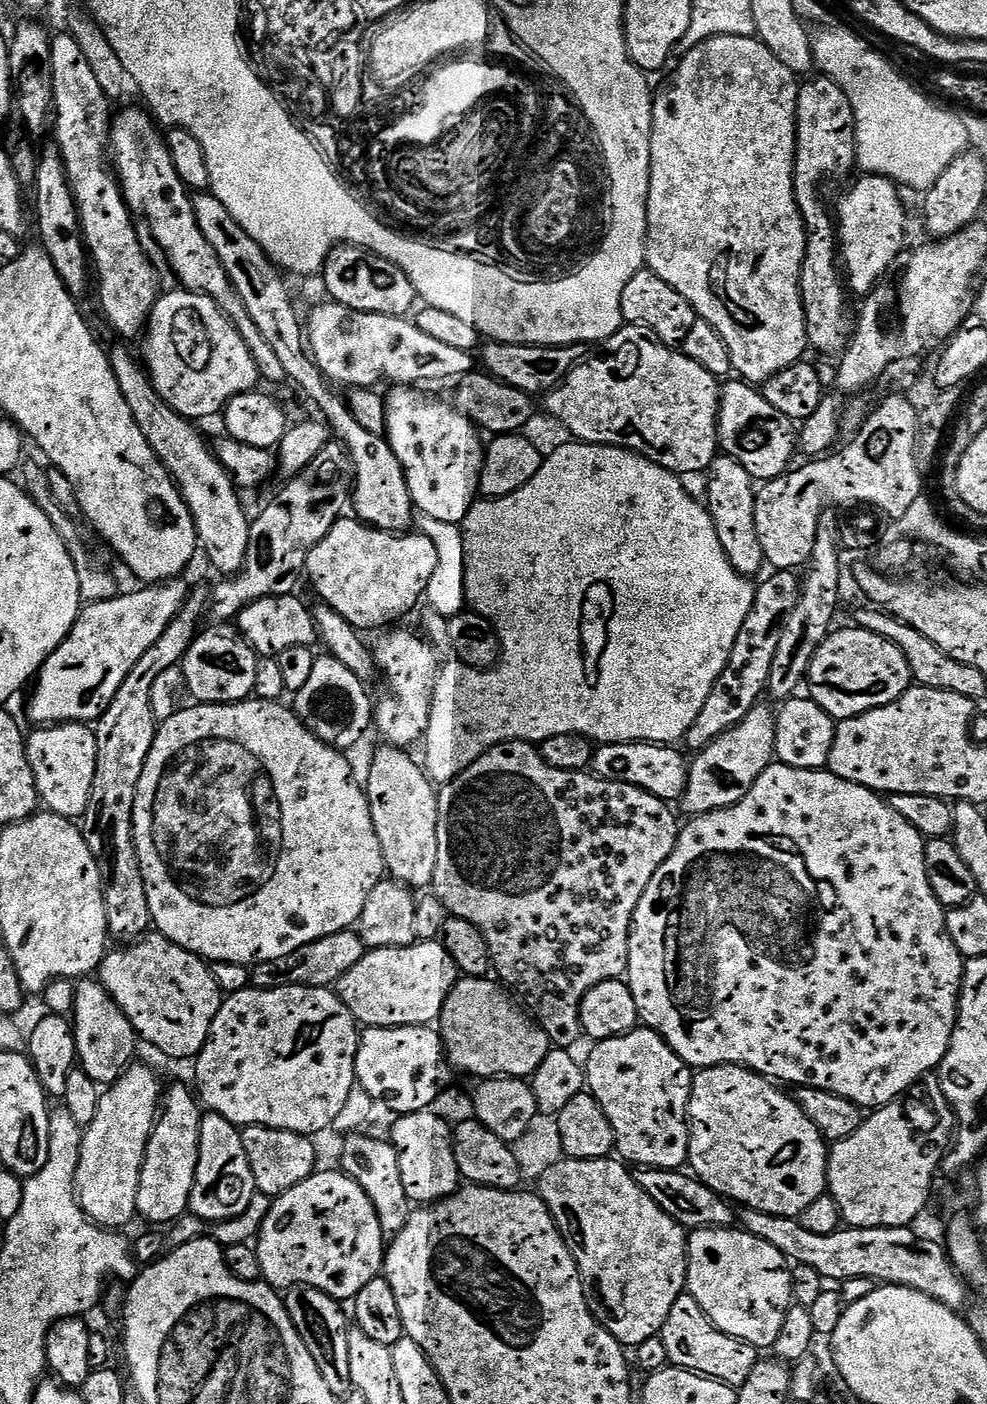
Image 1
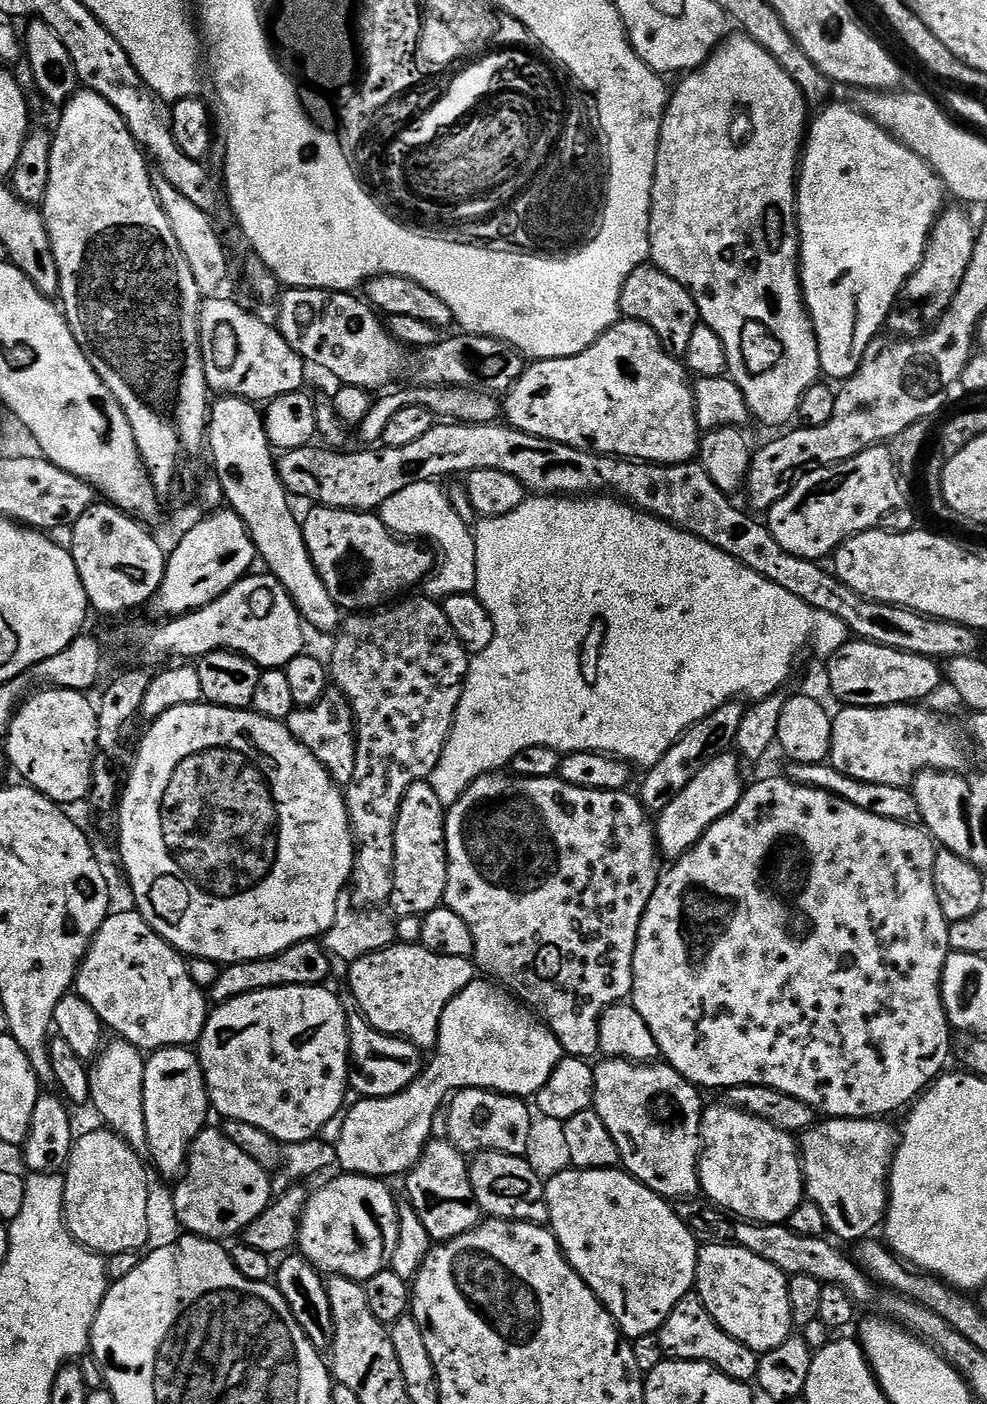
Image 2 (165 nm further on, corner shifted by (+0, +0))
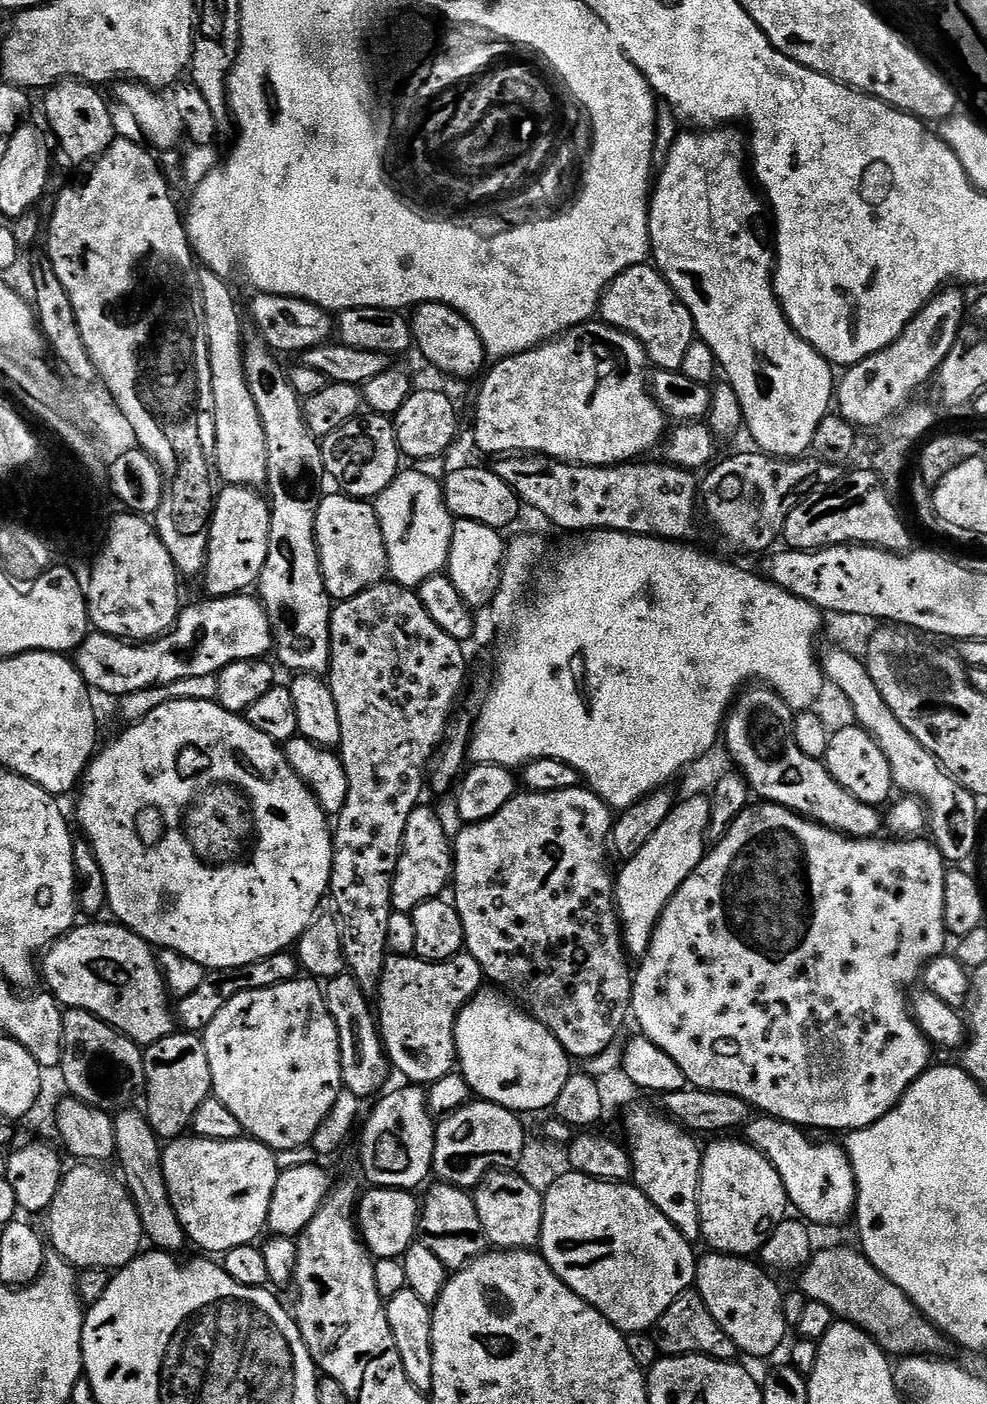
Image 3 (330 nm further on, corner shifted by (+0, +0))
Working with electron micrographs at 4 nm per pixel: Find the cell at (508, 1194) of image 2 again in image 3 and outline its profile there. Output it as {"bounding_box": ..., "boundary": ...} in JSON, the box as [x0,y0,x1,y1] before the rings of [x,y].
{"bounding_box":[474,1170,544,1250],"boundary":[[[497,1170],[485,1176],[474,1189],[482,1230],[496,1250],[532,1250],[540,1243],[544,1217],[544,1193],[534,1190],[516,1170]]]}

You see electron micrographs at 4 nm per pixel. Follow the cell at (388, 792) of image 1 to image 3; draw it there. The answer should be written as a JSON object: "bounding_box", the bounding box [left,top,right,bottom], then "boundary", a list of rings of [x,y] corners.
{"bounding_box":[392,806,453,912],"boundary":[[[418,806],[406,818],[406,830],[402,838],[402,850],[398,858],[396,872],[392,876],[392,910],[413,912],[422,902],[430,902],[443,897],[444,887],[449,887],[452,879],[453,841],[442,830],[439,811],[435,807]]]}

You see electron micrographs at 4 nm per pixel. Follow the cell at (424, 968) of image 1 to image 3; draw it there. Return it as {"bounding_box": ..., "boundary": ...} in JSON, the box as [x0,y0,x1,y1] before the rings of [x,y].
{"bounding_box":[378,954,486,1086],"boundary":[[[461,954],[446,964],[410,956],[389,955],[378,989],[378,1027],[393,1069],[416,1086],[431,1086],[457,1067],[455,1024],[460,1011],[482,988],[486,977],[473,956]]]}

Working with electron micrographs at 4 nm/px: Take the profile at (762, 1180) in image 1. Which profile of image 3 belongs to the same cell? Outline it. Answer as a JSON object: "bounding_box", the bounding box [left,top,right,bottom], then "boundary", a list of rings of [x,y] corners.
{"bounding_box":[700,1138,789,1258],"boundary":[[[740,1138],[713,1140],[713,1149],[705,1147],[700,1158],[700,1234],[711,1251],[748,1258],[759,1253],[770,1233],[789,1215],[786,1186],[753,1144]]]}

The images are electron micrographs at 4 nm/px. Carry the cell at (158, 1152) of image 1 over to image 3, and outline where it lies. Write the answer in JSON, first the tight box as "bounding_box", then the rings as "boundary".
{"bounding_box":[144,1032,212,1141],"boundary":[[[173,1032],[144,1051],[144,1087],[148,1092],[146,1119],[161,1141],[181,1139],[191,1129],[198,1106],[212,1096],[210,1064],[203,1039],[195,1033]]]}

